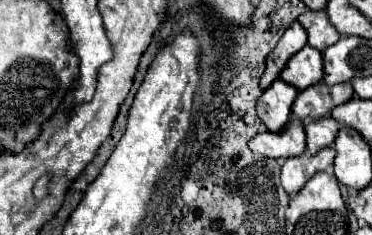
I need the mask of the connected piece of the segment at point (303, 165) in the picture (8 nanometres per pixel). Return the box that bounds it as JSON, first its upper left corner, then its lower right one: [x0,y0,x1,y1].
[281,148,335,196]

